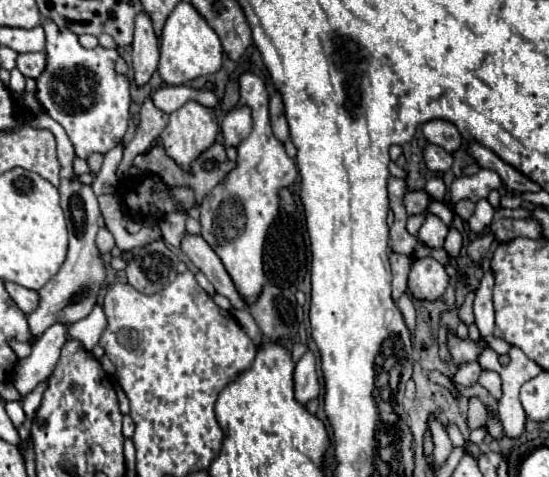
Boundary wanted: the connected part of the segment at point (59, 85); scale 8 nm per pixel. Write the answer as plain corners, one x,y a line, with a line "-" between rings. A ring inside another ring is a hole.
43,19
41,27
47,35
47,65
45,71
35,79
37,81
37,101
45,109
45,113
55,119
69,135
75,155
85,159
89,153
107,153
113,149
125,135
129,123
129,107
131,107
131,83
127,75
119,75
115,71
115,61
119,57
117,49
107,49
97,45
95,49
85,49
79,43
79,37
69,29
59,29
51,19

